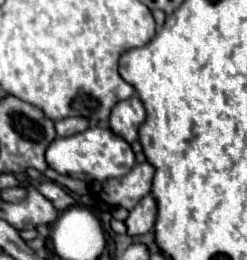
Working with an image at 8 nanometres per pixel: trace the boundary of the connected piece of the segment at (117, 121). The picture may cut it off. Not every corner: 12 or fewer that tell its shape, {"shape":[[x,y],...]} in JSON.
{"shape":[[137,95],[113,107],[109,127],[127,143],[137,139],[145,107]]}

